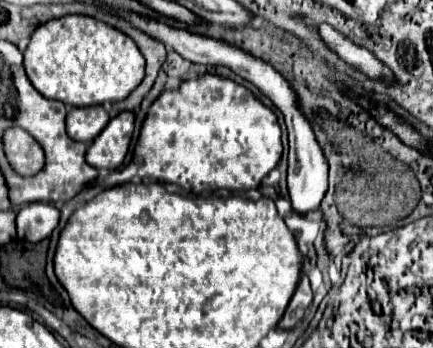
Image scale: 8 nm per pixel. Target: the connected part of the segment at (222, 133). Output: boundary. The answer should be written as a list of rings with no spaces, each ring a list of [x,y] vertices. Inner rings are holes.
[[[206,73],[198,79],[182,81],[178,89],[162,91],[148,109],[131,162],[122,171],[98,177],[96,183],[90,183],[90,187],[111,187],[135,180],[158,179],[166,183],[176,183],[182,189],[190,191],[214,191],[220,187],[232,191],[248,191],[258,187],[260,181],[278,165],[282,157],[280,137],[282,131],[276,113],[262,101],[258,101],[252,91],[228,77]]]

